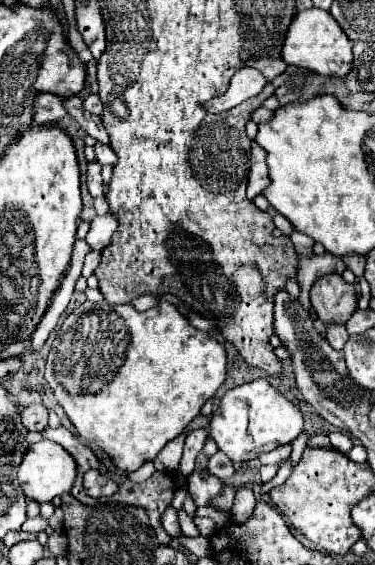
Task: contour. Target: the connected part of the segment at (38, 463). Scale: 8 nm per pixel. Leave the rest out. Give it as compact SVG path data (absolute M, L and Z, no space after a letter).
M41 439L37 443L31 443L23 455L23 461L19 465L19 473L17 479L21 483L21 489L25 493L25 497L37 501L37 503L47 503L57 495L67 493L73 487L77 475L77 467L75 461L71 459L71 455L67 455L67 451L63 447L59 447L57 443L51 443L47 439Z

